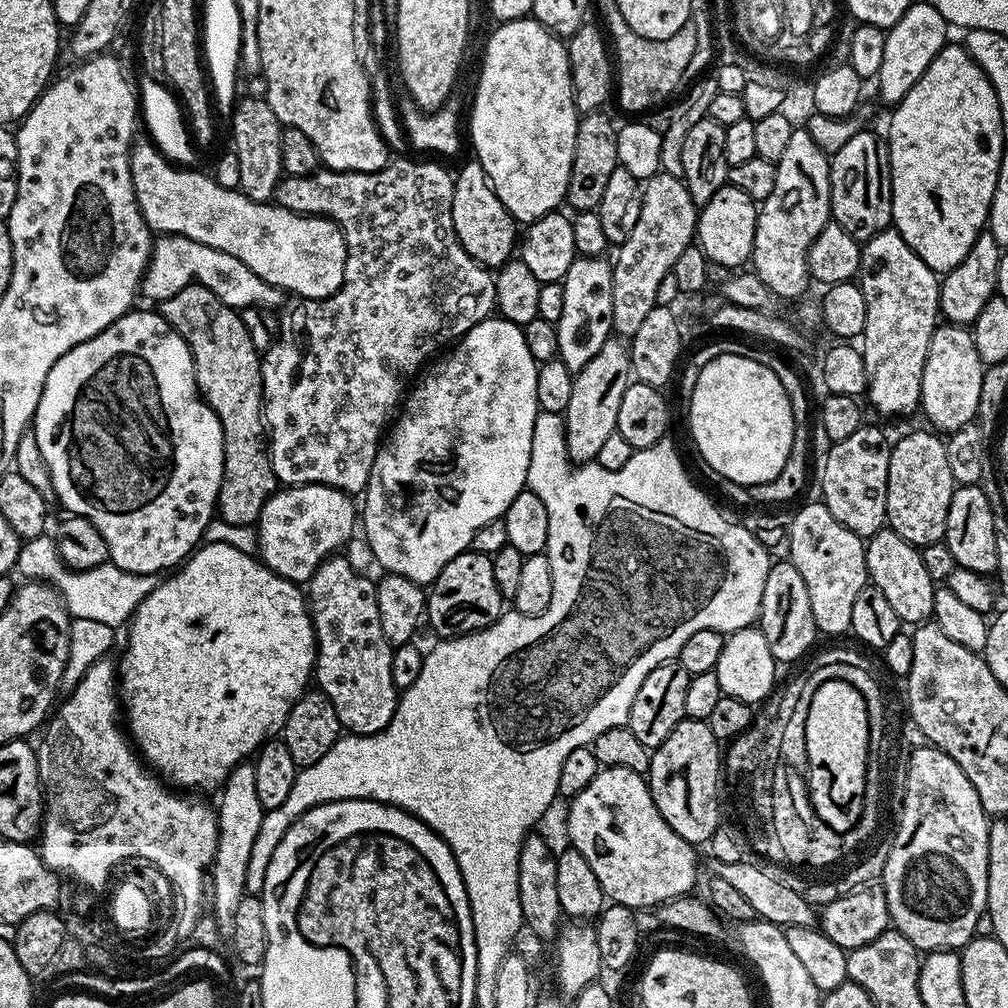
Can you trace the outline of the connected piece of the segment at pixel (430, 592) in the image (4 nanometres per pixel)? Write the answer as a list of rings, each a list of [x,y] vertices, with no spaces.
[[[460,552],[438,574],[438,578],[432,581],[426,592],[426,624],[437,632],[437,637],[451,638],[453,636],[468,636],[472,632],[480,632],[490,627],[495,620],[502,615],[506,608],[506,601],[500,595],[498,585],[494,583],[494,566],[491,556],[484,556],[481,552]]]

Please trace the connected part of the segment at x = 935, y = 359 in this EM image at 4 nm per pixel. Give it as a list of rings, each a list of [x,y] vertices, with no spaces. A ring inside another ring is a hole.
[[[941,323],[932,332],[930,346],[926,354],[926,366],[922,370],[922,390],[920,391],[919,407],[924,408],[924,416],[931,427],[940,434],[951,434],[977,419],[979,398],[981,397],[985,364],[978,358],[978,346],[974,346],[974,338],[967,327],[959,324]]]

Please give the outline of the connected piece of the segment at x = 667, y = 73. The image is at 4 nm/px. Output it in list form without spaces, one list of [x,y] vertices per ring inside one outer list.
[[[616,24],[606,30],[614,30],[614,35],[610,37],[611,47],[614,49],[614,92],[620,96],[620,104],[628,112],[644,112],[647,108],[652,108],[655,104],[660,104],[676,87],[680,84],[680,79],[688,76],[690,58],[694,58],[696,49],[696,33],[691,27],[685,26],[665,40],[648,40],[642,42],[642,37],[634,30],[630,30],[628,24]]]

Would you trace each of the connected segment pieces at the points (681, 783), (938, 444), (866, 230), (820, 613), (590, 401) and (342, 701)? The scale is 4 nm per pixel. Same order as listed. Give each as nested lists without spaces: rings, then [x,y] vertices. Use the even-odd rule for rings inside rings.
[[[681,720],[670,738],[666,738],[666,742],[662,742],[662,746],[651,753],[646,779],[662,818],[671,826],[674,834],[690,845],[707,845],[722,824],[722,744],[714,738],[714,734],[710,734],[710,726],[702,720]]]
[[[927,431],[908,432],[897,444],[895,441],[891,445],[886,486],[887,527],[917,546],[943,541],[950,498],[958,487],[950,474],[947,443],[935,431]]]
[[[861,130],[830,157],[831,219],[855,240],[866,241],[892,224],[892,171],[888,145],[872,132]]]
[[[823,502],[808,504],[792,516],[790,563],[802,574],[802,582],[806,582],[817,633],[825,632],[828,636],[847,633],[854,618],[854,598],[869,583],[865,541],[846,530]]]
[[[609,338],[572,378],[570,406],[564,411],[564,437],[568,458],[579,466],[595,461],[598,449],[610,434],[616,431],[618,406],[622,406],[622,394],[626,394],[632,371],[630,348],[623,339]]]
[[[333,554],[323,560],[306,582],[306,603],[308,614],[312,618],[312,629],[316,631],[316,663],[314,680],[319,691],[330,698],[334,710],[340,719],[341,729],[357,736],[369,736],[383,732],[396,709],[398,689],[390,674],[393,645],[386,642],[382,634],[382,622],[378,622],[378,598],[376,585],[367,580],[344,554]]]

